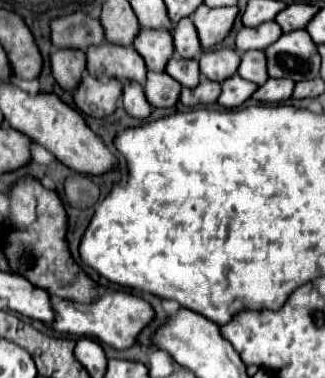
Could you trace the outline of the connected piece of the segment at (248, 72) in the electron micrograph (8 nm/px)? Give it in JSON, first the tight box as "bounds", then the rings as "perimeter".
{"bounds":[237,51,269,85],"perimeter":[[[245,51],[241,57],[241,65],[237,71],[243,79],[249,79],[257,85],[265,83],[269,79],[267,75],[267,63],[263,51]]]}

